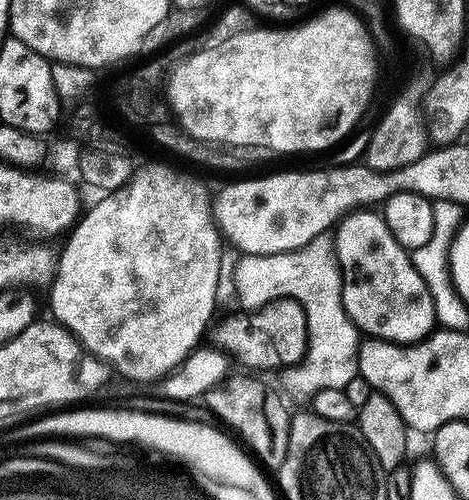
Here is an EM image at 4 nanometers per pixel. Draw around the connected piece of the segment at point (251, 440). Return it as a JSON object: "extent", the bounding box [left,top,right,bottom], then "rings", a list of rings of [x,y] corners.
{"extent":[204,375,291,470],"rings":[[[230,375],[224,382],[205,393],[204,403],[209,403],[210,410],[222,420],[220,421],[222,425],[230,424],[238,432],[236,435],[244,441],[248,451],[266,469],[279,470],[283,466],[283,458],[289,441],[291,408],[281,401],[280,391],[272,392],[263,381],[253,377],[256,375],[245,375],[249,376]]]}

